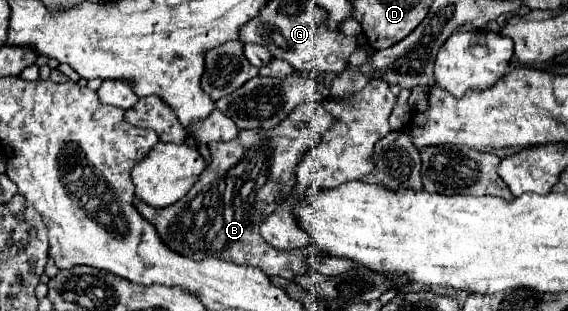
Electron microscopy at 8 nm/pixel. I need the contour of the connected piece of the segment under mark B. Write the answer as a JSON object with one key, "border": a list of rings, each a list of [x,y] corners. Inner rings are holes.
{"border":[[[302,102],[296,106],[288,118],[284,118],[278,126],[272,130],[240,130],[238,136],[230,142],[212,142],[210,144],[210,166],[204,170],[200,180],[190,188],[190,192],[166,208],[154,208],[144,202],[136,202],[136,210],[156,228],[160,240],[170,248],[176,250],[182,256],[190,256],[192,260],[206,260],[206,258],[218,258],[234,264],[244,266],[258,266],[268,276],[282,276],[288,280],[294,280],[298,274],[308,272],[308,258],[316,252],[314,248],[296,248],[296,250],[276,250],[260,236],[260,224],[266,216],[270,216],[278,202],[292,194],[292,188],[296,184],[294,168],[300,162],[300,156],[304,156],[322,136],[324,130],[332,126],[334,118],[326,114],[322,102]]]}

